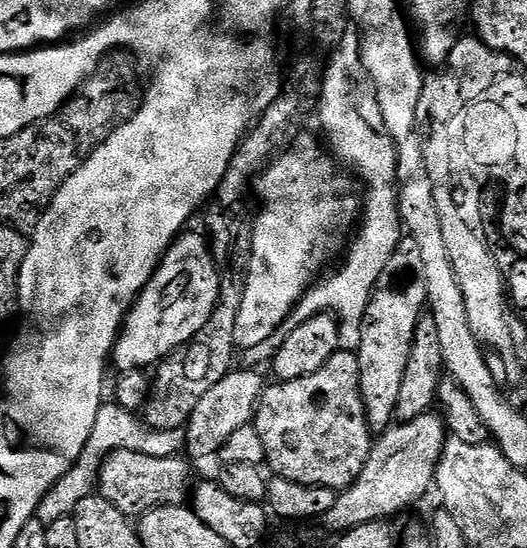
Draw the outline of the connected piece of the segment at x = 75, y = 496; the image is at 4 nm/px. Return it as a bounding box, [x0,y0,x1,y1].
[36,400,186,526]

